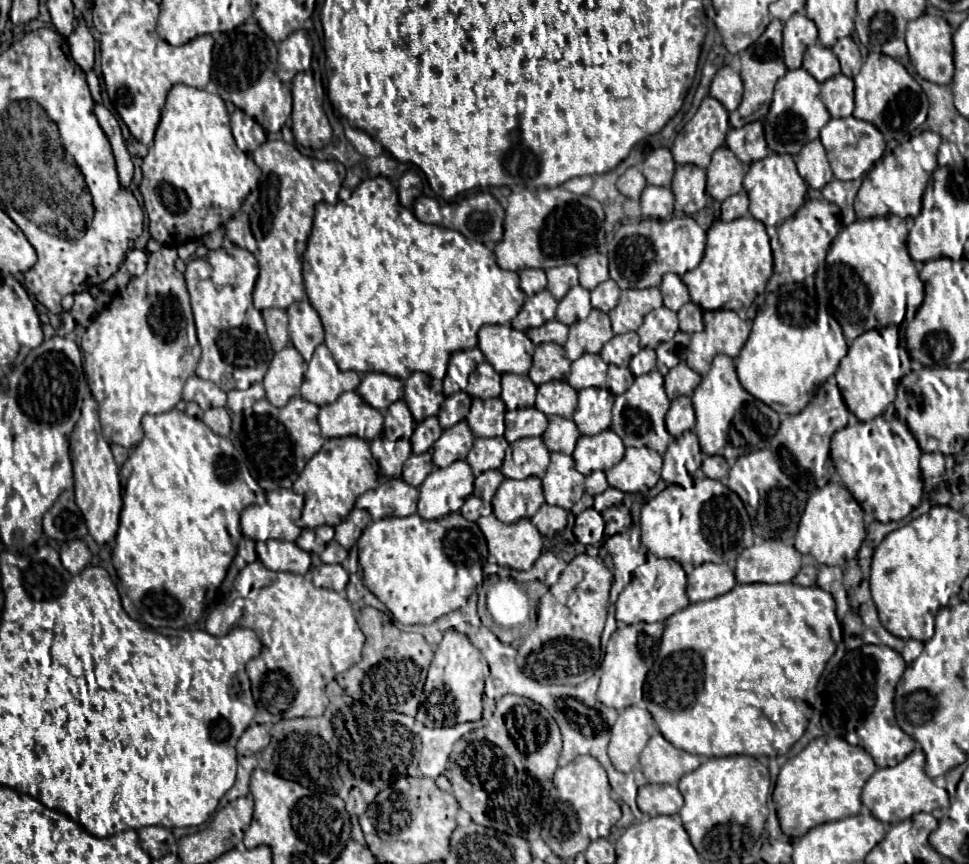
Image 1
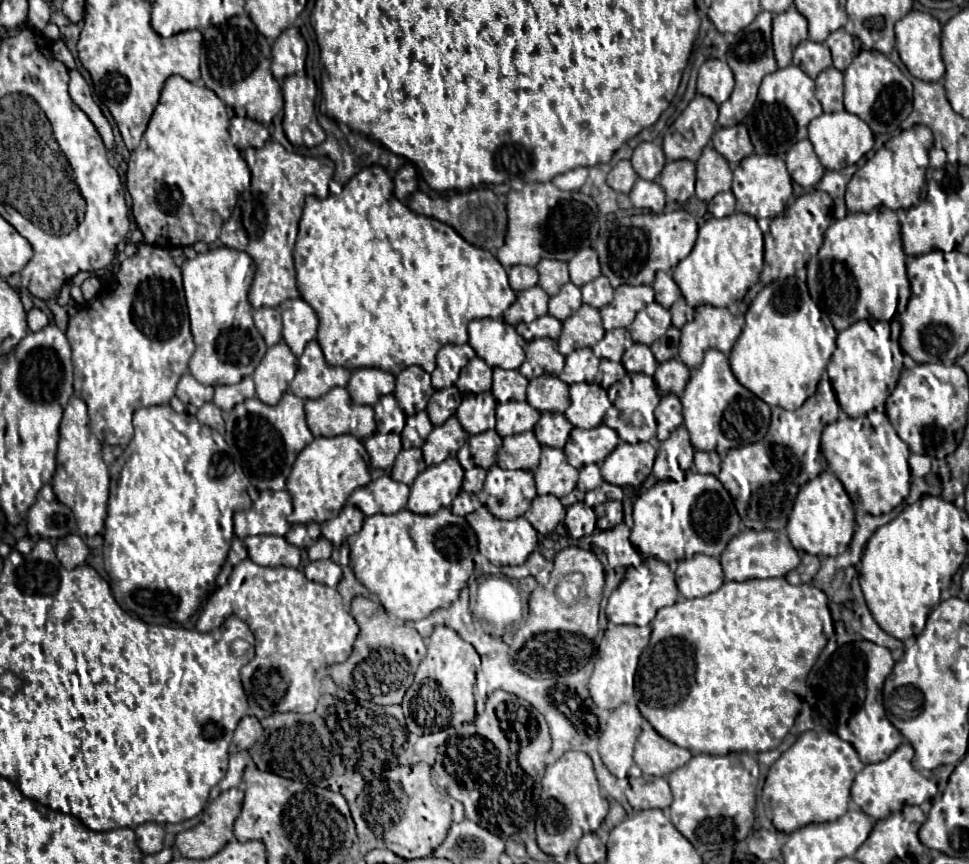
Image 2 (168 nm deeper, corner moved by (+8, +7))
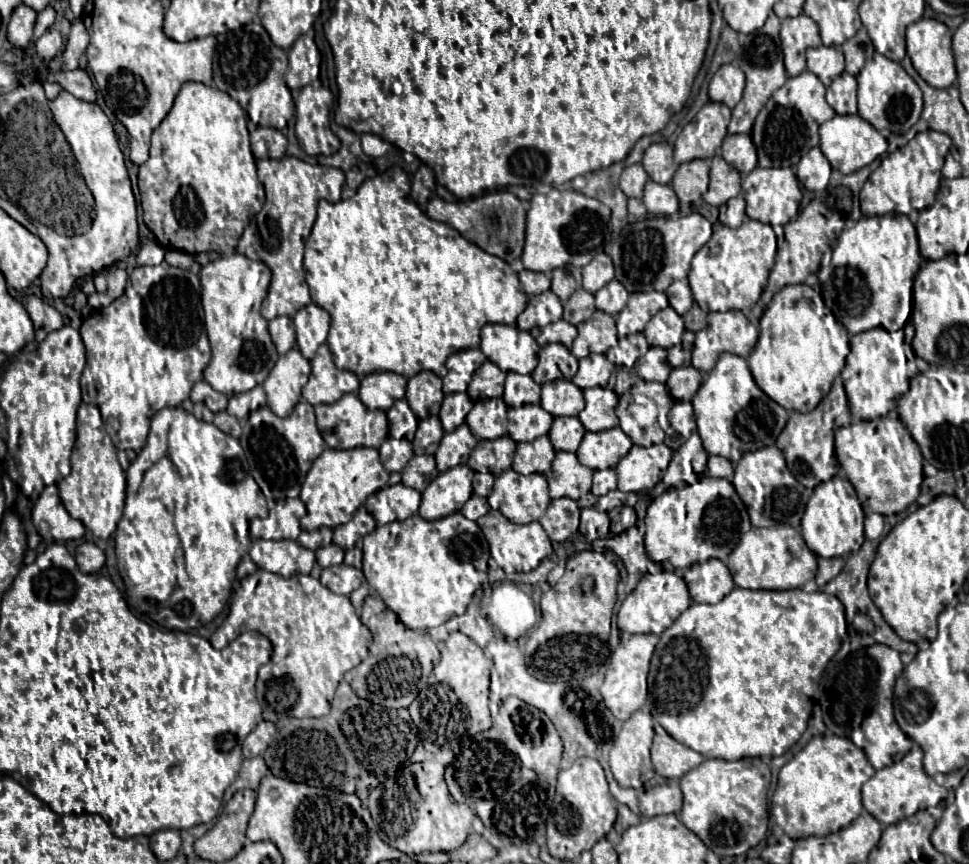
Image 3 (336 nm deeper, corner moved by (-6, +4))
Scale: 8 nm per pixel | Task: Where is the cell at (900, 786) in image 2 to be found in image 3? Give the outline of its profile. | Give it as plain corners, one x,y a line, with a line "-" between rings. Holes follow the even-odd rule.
912,745
910,753
906,753
906,757
890,767
884,767
880,771
876,771
862,787
862,805
866,807
866,811
870,815
874,815
882,825
892,825
896,821
900,821
902,817
910,817
920,809
928,809
928,807
936,807
940,801
946,799
948,791
944,787
940,787
922,767
922,759
924,753
920,749
920,745

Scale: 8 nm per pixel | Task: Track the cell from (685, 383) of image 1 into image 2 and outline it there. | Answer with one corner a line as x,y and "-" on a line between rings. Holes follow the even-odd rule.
676,358
658,364
656,374
654,374
654,382
656,382
658,390
662,394
676,394
676,396
680,396
684,392
688,378
690,378
688,366
684,366

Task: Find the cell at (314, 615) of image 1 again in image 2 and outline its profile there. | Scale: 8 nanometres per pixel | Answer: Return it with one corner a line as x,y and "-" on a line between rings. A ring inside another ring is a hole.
250,558
234,566
228,582
208,598
196,622
198,632
212,632
222,626
228,616
238,616
254,632
255,656
242,668
242,685
250,698
256,700
268,714
270,712
300,712
308,714
316,708
316,696
320,688
320,674
328,666
344,662
354,652
354,640
358,636
356,620
342,608
340,594
324,584
310,582
296,568
266,568
254,564

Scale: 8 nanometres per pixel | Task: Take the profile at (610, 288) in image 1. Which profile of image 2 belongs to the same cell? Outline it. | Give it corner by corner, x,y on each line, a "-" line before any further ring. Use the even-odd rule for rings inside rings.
598,276
596,280
582,286
582,302
590,304
592,308
602,308
612,300
612,292
614,290
612,290
608,278

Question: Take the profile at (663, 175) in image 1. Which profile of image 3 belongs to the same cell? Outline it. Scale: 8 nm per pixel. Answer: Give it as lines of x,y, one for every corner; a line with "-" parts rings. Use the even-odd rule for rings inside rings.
652,143
644,153
642,167
652,181
670,183
678,165
672,159
672,147
668,143

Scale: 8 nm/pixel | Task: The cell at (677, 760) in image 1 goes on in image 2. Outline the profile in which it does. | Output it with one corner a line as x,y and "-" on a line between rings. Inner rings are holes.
648,722
642,724
642,734
638,736
634,750
634,762
644,774
668,776
676,768
684,766
690,758
692,754
686,748
662,738

